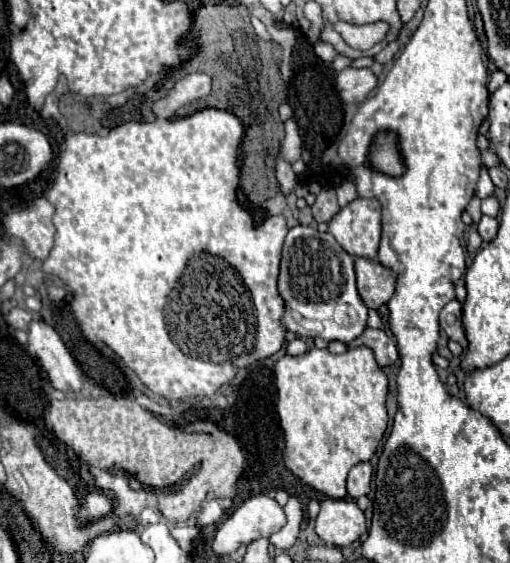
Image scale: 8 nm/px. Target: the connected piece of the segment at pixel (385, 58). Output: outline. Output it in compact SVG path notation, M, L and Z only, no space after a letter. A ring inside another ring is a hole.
M394 41L394 43L388 43L388 45L386 45L386 47L384 47L376 57L374 57L374 61L386 65L386 63L390 63L390 61L394 59L396 51L398 51L398 43L396 43L396 41Z

